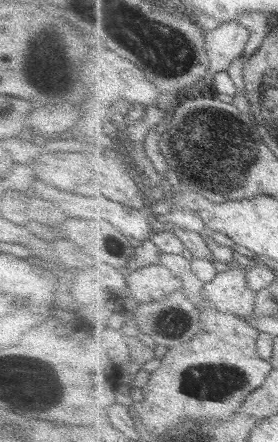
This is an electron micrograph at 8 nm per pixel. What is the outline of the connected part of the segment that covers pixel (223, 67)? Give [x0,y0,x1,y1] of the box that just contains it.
[204,21,250,72]

